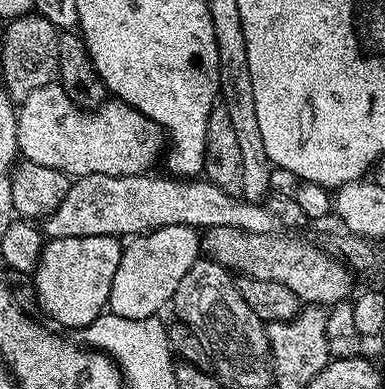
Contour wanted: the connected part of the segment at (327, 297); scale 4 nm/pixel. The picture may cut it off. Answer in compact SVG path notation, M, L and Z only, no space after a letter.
M215 226L204 229L200 237L200 251L238 277L283 282L283 286L287 286L287 290L295 290L297 297L305 304L332 306L350 299L354 273L336 255L328 256L313 244L280 236L251 234L231 226Z

